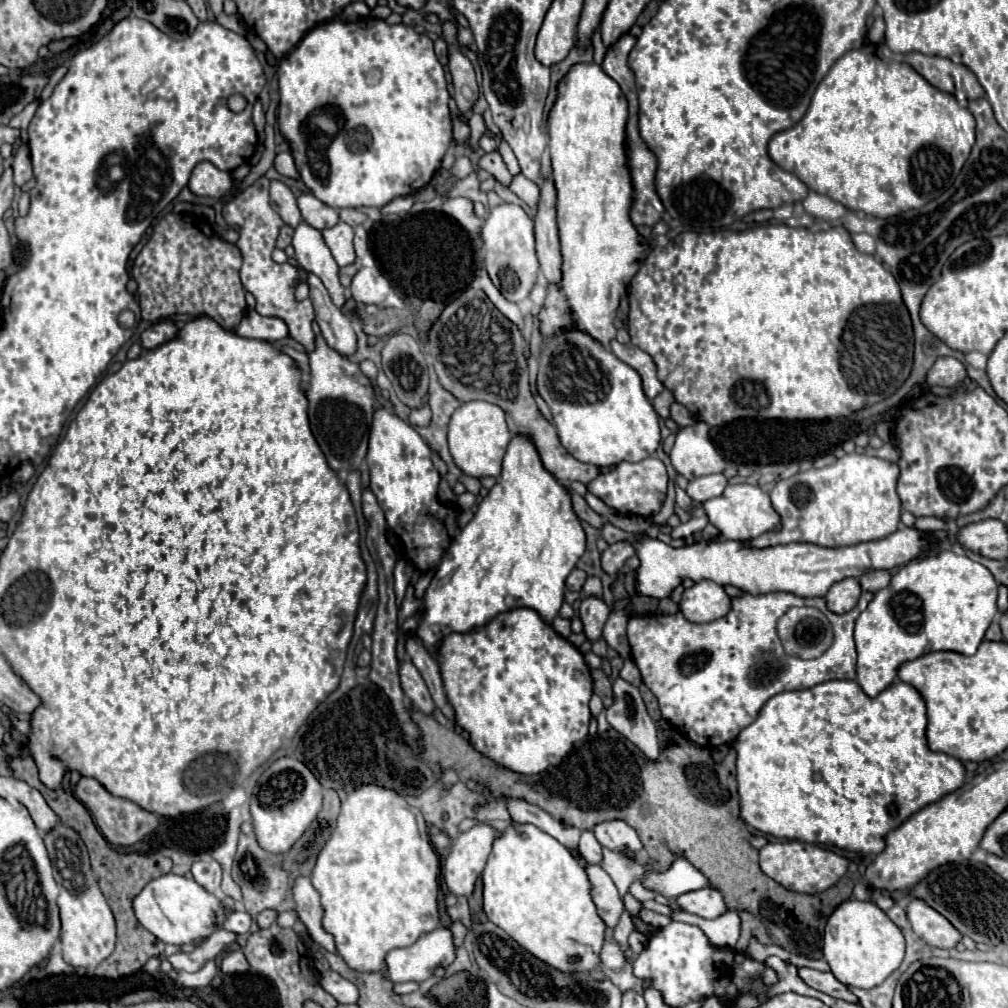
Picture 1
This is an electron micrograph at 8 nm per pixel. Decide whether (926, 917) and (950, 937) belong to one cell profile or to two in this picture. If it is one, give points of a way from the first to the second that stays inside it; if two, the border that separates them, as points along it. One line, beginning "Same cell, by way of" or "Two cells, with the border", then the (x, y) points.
Same cell, by way of (942, 922)

